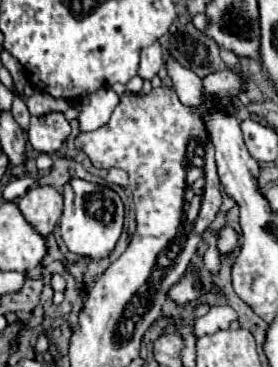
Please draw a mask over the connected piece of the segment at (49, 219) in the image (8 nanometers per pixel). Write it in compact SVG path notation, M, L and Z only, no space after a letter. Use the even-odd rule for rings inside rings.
M33 186L17 200L17 206L35 232L47 238L61 218L63 196L51 186Z

